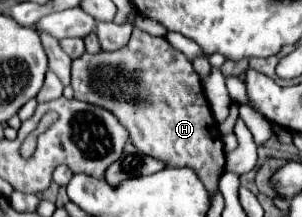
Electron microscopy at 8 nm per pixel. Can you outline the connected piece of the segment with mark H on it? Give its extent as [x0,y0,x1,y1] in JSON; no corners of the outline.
[71,27,225,195]

